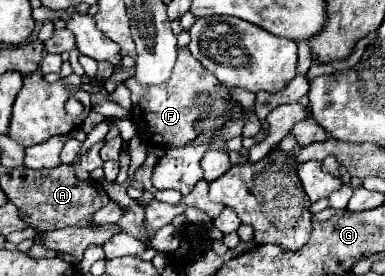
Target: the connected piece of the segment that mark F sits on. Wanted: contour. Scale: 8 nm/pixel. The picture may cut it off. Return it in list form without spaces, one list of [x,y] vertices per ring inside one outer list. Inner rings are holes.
[[[181,48],[177,56],[177,64],[173,70],[173,76],[163,86],[139,86],[135,78],[129,78],[123,82],[131,90],[131,102],[133,102],[133,124],[137,128],[137,136],[147,146],[159,146],[159,148],[171,148],[171,146],[185,146],[197,136],[195,122],[199,118],[207,118],[207,110],[199,110],[195,106],[195,98],[199,94],[207,94],[209,98],[223,98],[225,102],[231,102],[231,118],[245,116],[243,136],[251,138],[261,130],[261,122],[255,114],[245,114],[245,108],[231,96],[225,84],[221,84],[209,70],[203,68],[199,60],[195,60],[189,52],[189,48]]]

